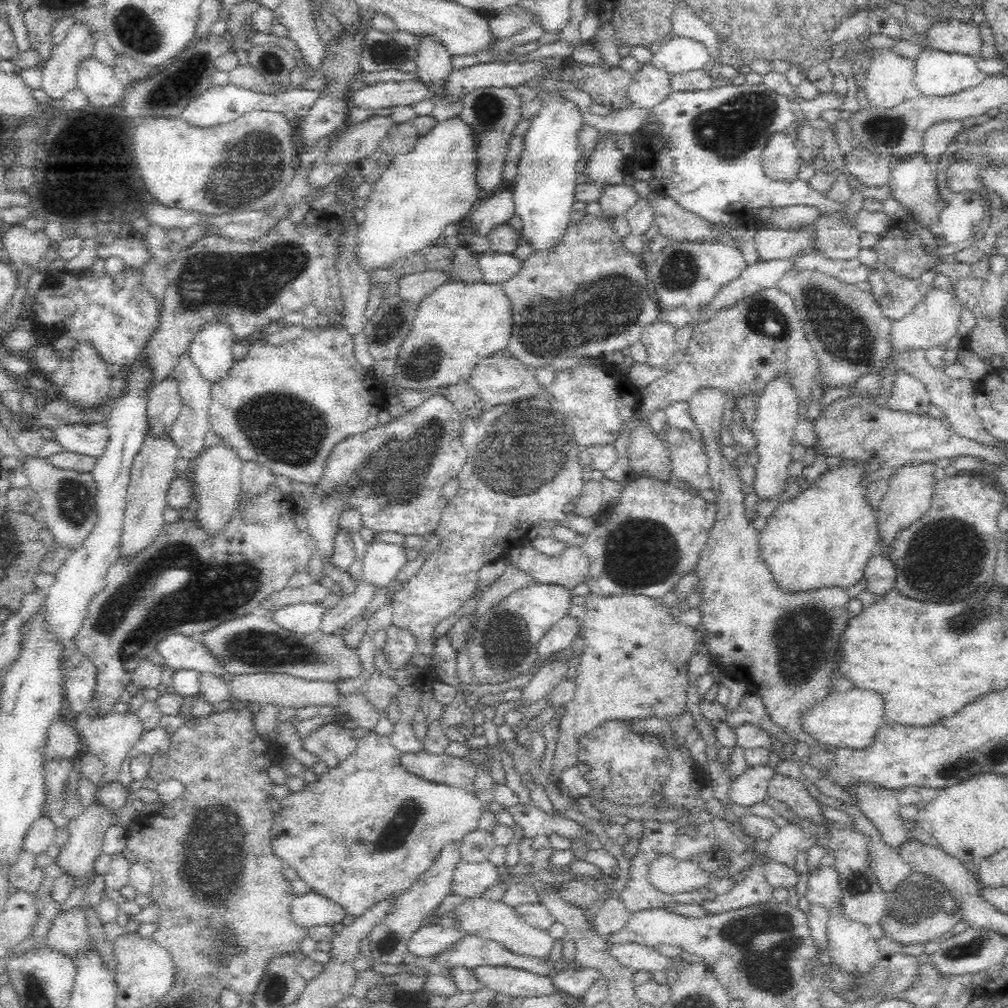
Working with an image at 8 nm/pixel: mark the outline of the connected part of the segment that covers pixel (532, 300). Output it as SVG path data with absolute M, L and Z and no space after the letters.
M586 213L586 216L580 218L578 222L570 221L566 234L564 234L562 240L553 249L542 250L541 252L534 250L530 257L521 262L521 269L518 271L518 274L515 274L510 280L503 283L506 295L509 296L511 306L513 307L513 331L505 351L514 358L517 358L524 366L536 370L552 364L556 358L570 358L570 356L600 357L632 346L632 344L639 340L642 329L657 321L657 314L660 309L648 288L644 267L642 257L628 251L624 247L622 238L618 237L613 231L613 224L604 220L602 216Z

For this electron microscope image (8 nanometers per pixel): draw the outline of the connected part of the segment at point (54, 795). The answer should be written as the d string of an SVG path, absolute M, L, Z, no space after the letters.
M66 756L58 757L57 759L46 759L42 763L47 787L45 809L47 810L47 816L52 819L52 822L58 828L66 827L70 821L62 814L62 809L65 803L64 789L68 787L68 773L73 764L66 759Z

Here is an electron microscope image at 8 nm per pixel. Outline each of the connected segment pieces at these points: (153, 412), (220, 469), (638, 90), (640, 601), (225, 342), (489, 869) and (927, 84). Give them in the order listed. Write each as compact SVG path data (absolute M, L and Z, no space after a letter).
M170 376L150 388L145 412L147 434L162 437L176 422L181 409L178 383L176 378Z
M222 442L212 448L205 449L194 464L194 483L197 484L200 494L200 504L194 516L194 524L210 537L222 535L231 524L237 510L238 494L240 494L240 475L243 460L234 449Z
M643 64L636 71L628 95L632 105L650 109L672 93L671 75L654 64Z
M588 594L584 607L586 612L581 618L580 630L584 632L585 646L579 654L574 696L565 706L564 716L559 722L558 742L552 760L553 775L556 776L570 766L577 766L579 738L606 721L621 722L651 717L668 720L688 712L688 664L700 641L694 628L674 619L671 609L662 599L656 600L647 596L599 597Z
M221 320L208 322L191 342L188 355L196 365L202 378L204 378L206 382L209 382L211 386L224 380L224 378L228 376L234 362L237 361L233 353L235 342L236 338L232 334L230 327Z
M460 859L453 870L451 894L471 897L486 892L487 888L501 882L496 867L488 859L479 863Z
M938 50L920 52L915 61L915 86L926 96L947 96L958 94L979 86L988 76L977 67L977 59L966 54L946 53Z

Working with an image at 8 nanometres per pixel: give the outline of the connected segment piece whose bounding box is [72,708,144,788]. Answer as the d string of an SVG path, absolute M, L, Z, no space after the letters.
M128 708L126 712L112 712L108 713L104 717L98 717L91 716L87 713L87 711L85 711L72 716L72 721L74 729L78 732L80 738L82 739L84 749L92 751L92 753L96 753L96 755L98 755L98 757L104 761L104 777L100 784L96 785L97 788L106 782L118 782L121 766L124 764L126 756L129 755L129 750L139 742L140 735L144 733L144 727L142 727L138 713Z

